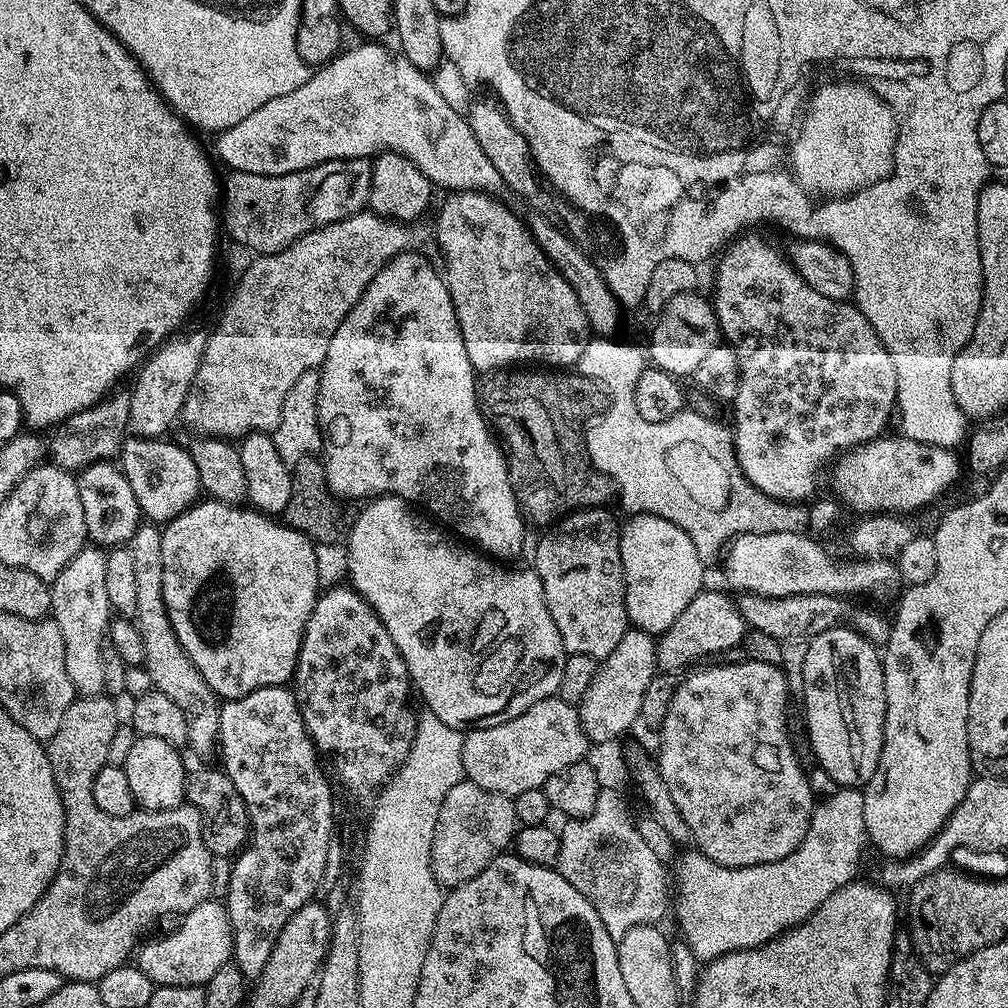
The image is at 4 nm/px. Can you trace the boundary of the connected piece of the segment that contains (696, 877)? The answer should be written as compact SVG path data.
M837 787L836 792L832 792L824 801L817 803L812 810L810 818L810 826L806 830L806 838L797 846L790 854L786 854L786 858L782 858L778 862L770 862L769 864L759 864L758 866L746 866L745 868L727 868L718 862L714 862L710 858L706 858L699 850L691 850L684 857L679 857L680 865L677 866L676 872L674 868L674 876L680 879L680 897L674 900L674 916L676 912L676 920L680 923L680 932L683 943L690 946L690 950L694 950L697 960L701 962L711 962L717 956L724 956L728 952L736 952L739 948L757 948L766 942L770 942L775 936L781 936L784 932L789 932L792 928L797 928L802 921L808 920L810 914L814 914L814 910L818 910L818 906L822 906L822 902L826 902L826 898L830 898L830 894L834 894L839 888L846 887L847 884L853 883L857 879L856 871L860 868L860 851L865 847L869 847L870 841L868 831L866 830L866 814L864 813L864 794L859 788L842 788Z

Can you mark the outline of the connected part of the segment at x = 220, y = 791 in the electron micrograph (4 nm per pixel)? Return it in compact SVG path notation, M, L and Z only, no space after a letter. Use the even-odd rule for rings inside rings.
M219 767L196 768L187 773L184 781L184 798L187 803L198 810L202 838L213 857L228 856L232 858L248 843L250 825L248 807L242 802L242 794L234 790L230 778Z

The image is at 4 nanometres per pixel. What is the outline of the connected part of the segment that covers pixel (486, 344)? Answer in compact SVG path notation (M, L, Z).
M454 192L447 198L436 220L436 240L444 255L442 275L448 282L470 366L477 373L491 374L513 366L568 370L571 364L579 365L590 339L582 302L578 302L578 294L574 294L570 282L542 254L522 216L520 220L518 213L503 204L503 199L487 192Z

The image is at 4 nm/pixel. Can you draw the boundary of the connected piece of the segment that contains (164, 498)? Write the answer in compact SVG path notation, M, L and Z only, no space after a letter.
M129 435L118 455L119 467L130 482L130 490L134 490L134 498L138 498L141 513L161 526L191 508L202 496L198 468L189 449L168 442L164 438L147 440Z

